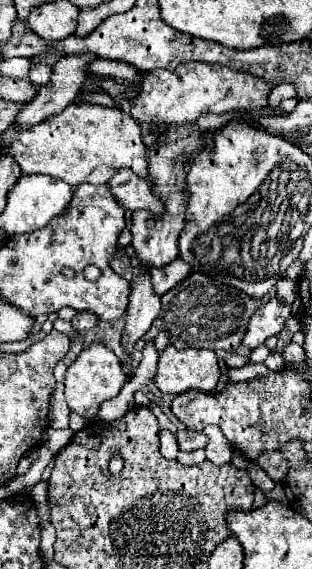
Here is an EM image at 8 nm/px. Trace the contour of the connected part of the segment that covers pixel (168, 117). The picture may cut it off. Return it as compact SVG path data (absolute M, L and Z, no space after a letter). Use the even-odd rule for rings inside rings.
M189 61L179 65L175 71L157 69L141 83L137 97L133 99L131 115L139 121L145 145L153 143L153 133L149 131L149 121L173 121L173 125L183 125L185 121L197 121L203 113L227 113L231 109L249 109L249 107L267 107L267 97L271 85L263 77L233 71L223 65Z

